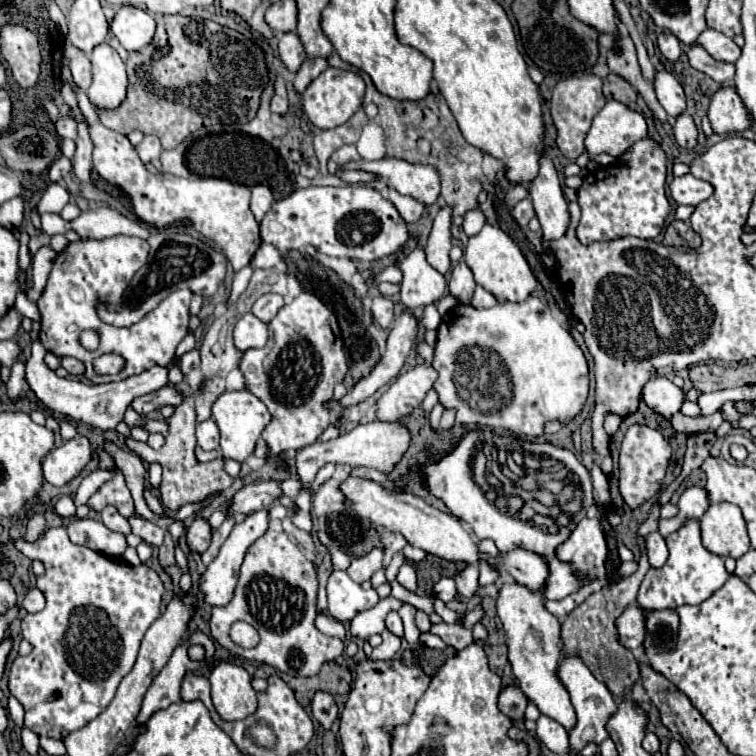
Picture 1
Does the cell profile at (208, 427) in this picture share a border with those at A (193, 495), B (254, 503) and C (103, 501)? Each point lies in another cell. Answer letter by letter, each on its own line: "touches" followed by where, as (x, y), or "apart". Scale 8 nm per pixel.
A: touches (195, 434)
B: apart
C: apart

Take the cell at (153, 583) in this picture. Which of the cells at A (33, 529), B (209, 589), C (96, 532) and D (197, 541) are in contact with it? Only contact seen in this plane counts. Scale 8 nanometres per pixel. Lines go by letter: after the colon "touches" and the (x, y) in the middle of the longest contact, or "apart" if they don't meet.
A: touches (34, 540)
B: apart
C: touches (87, 546)
D: apart

